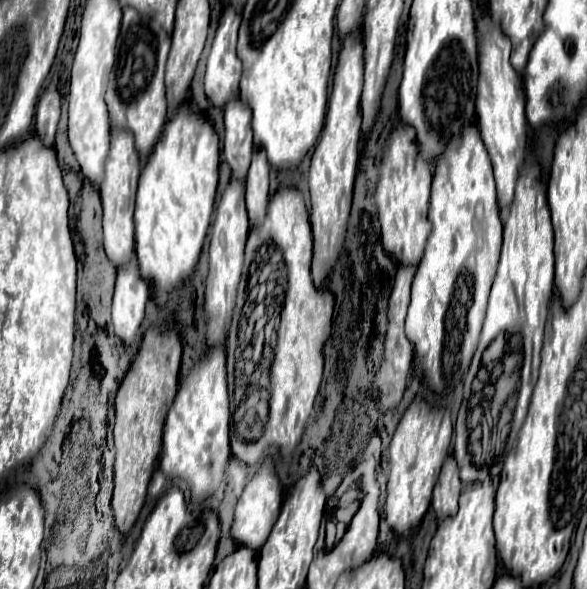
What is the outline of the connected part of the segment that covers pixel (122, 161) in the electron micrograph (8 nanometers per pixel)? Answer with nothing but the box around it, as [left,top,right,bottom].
[100,131,140,267]

